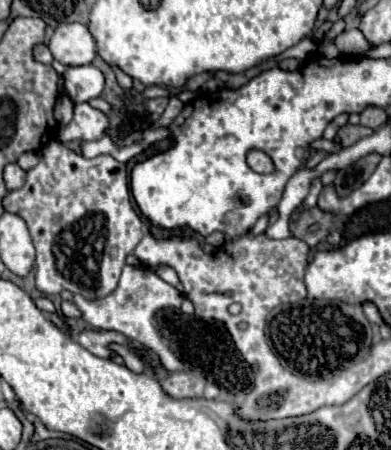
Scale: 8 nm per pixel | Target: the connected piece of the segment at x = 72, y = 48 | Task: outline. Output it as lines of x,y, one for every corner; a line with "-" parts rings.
84,24
58,26
48,48
64,66
90,64
96,56
96,44

